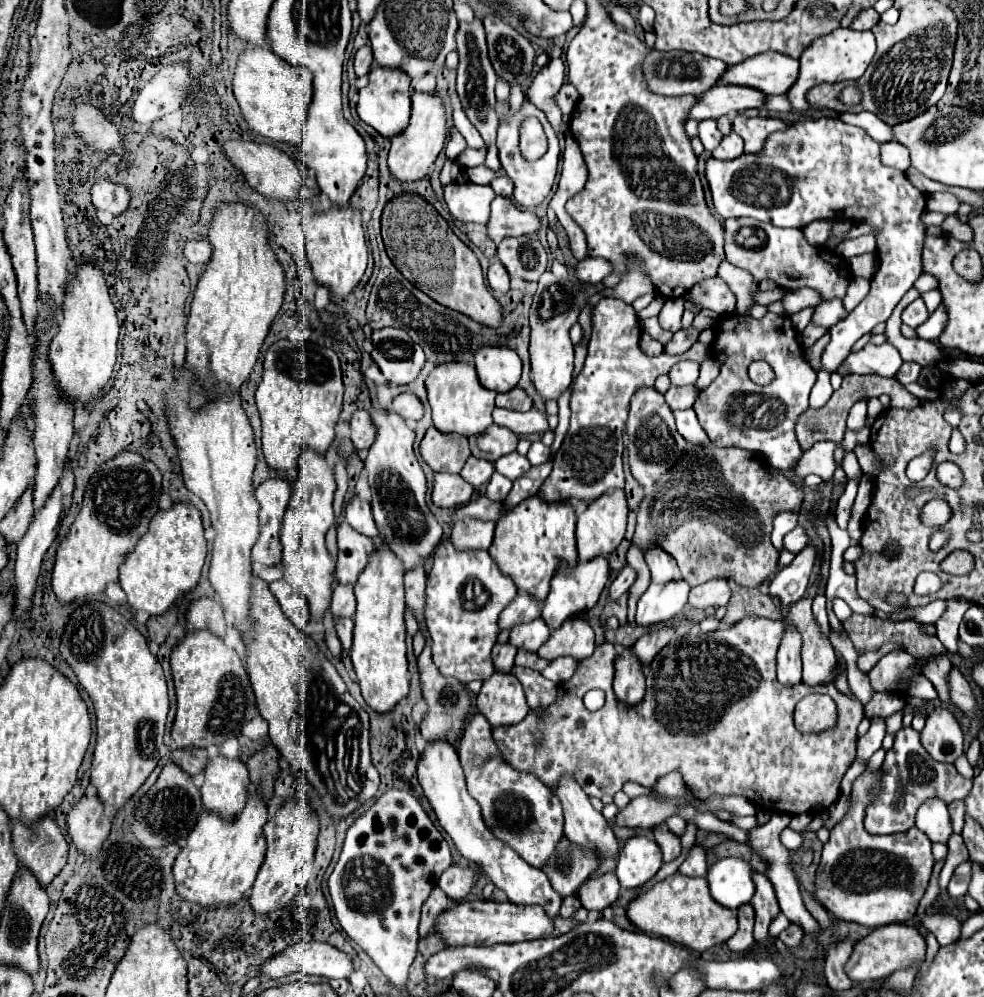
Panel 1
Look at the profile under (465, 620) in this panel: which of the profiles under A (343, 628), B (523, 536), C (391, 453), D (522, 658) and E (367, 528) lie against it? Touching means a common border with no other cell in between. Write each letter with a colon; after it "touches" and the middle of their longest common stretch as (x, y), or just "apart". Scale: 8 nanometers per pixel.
A: apart
B: touches (502, 570)
C: touches (434, 548)
D: apart
E: apart

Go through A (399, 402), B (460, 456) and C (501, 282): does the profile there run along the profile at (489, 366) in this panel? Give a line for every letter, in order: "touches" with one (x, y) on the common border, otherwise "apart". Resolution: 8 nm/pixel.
A: apart
B: apart
C: apart

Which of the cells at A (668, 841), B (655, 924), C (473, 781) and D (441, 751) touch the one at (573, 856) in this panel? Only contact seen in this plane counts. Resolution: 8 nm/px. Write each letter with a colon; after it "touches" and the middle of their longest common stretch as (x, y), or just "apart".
A: apart
B: apart
C: touches (553, 853)
D: touches (550, 884)

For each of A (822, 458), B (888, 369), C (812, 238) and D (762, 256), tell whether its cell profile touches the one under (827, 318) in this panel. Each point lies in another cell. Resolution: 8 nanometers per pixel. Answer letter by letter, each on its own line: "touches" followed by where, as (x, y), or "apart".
A: apart
B: apart
C: apart
D: touches (831, 299)

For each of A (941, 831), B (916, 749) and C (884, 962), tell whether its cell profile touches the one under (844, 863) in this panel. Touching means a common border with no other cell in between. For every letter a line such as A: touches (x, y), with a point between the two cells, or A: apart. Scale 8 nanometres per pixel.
A: touches (924, 833)
B: touches (868, 805)
C: touches (890, 924)

